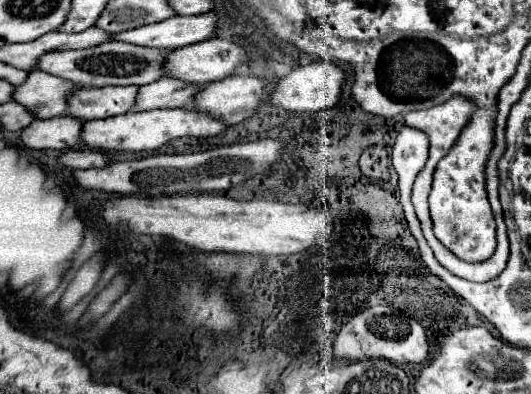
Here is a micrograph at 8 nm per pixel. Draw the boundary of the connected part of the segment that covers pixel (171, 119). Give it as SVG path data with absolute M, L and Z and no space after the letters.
M148 110L148 112L128 112L122 116L112 116L104 120L88 120L84 122L82 142L92 150L110 150L110 152L150 152L162 148L172 138L184 136L216 136L226 126L208 114L200 114L194 110Z

